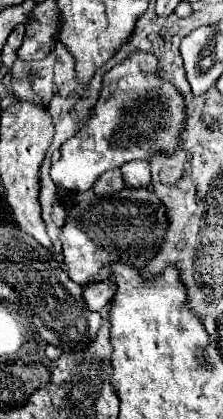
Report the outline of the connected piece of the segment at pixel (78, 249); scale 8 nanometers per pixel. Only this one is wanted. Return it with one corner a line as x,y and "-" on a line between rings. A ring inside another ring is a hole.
126,185
120,193
108,197
82,199
68,209
66,223
60,229
64,269
74,283
84,287
108,279
112,261
146,267
162,245
166,225
166,209
150,189

